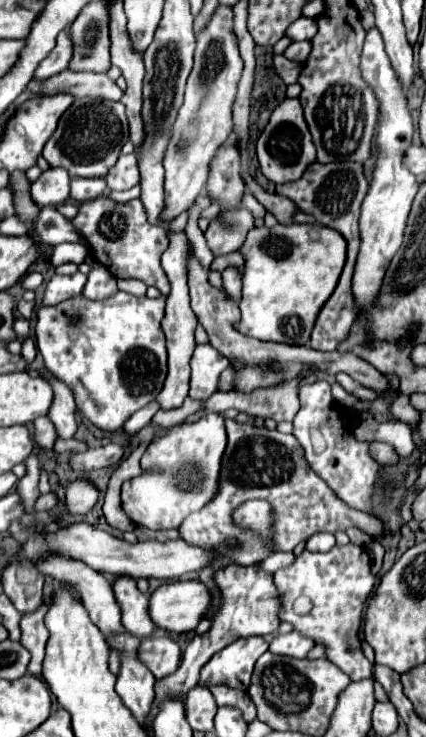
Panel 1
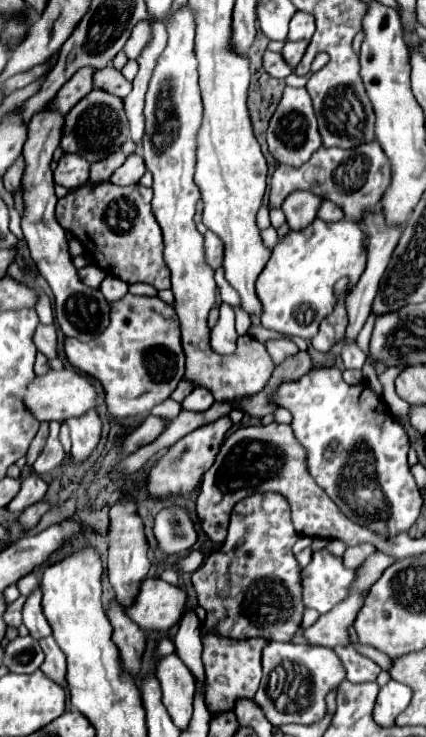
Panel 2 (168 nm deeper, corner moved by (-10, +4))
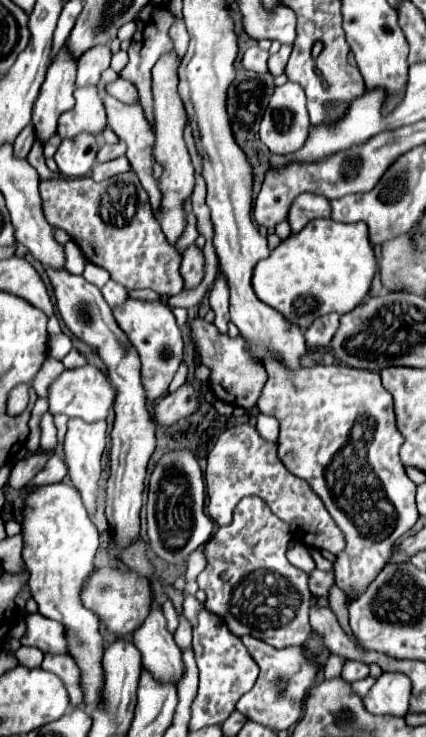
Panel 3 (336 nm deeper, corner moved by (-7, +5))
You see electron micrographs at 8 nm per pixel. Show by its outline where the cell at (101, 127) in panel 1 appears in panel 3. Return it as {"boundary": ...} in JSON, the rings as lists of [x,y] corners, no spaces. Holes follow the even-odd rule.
{"boundary":[[[96,86],[92,88],[76,88],[74,90],[76,104],[72,110],[64,112],[58,120],[58,136],[72,138],[80,132],[98,134],[106,126],[106,112],[102,96]]]}

